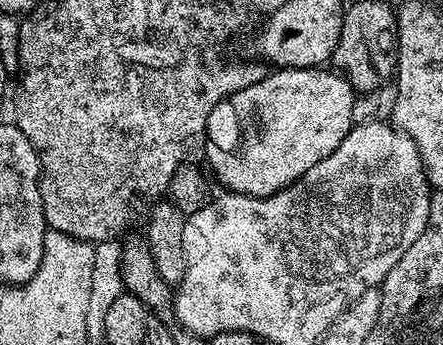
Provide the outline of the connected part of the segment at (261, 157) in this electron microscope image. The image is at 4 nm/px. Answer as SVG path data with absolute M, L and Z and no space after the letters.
M284 68L274 69L266 73L255 84L243 88L238 94L233 94L213 109L211 116L205 125L204 137L209 138L209 147L205 154L209 157L208 169L217 173L216 181L225 182L229 178L229 169L233 162L229 154L242 154L250 158L249 166L253 169L253 182L237 182L231 186L234 194L248 194L257 198L267 198L270 194L279 192L290 186L298 178L307 172L307 168L315 168L319 160L331 156L339 144L349 134L355 125L353 119L355 113L355 91L353 85L341 74L329 68L299 68L287 70Z

